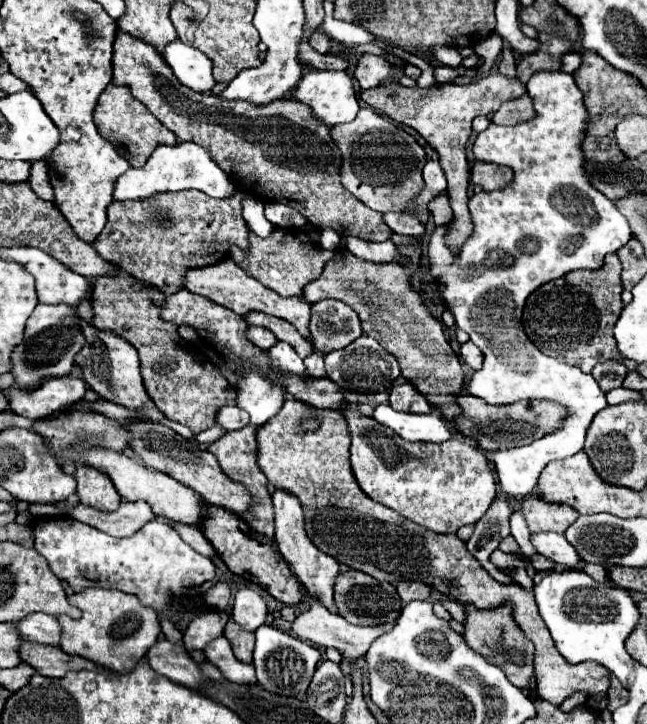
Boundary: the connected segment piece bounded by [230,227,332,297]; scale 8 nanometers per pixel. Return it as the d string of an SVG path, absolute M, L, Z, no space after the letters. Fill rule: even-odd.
M274 229L270 239L260 239L254 237L254 233L250 233L250 249L248 253L244 253L242 249L234 247L230 249L230 257L250 275L254 275L260 283L264 283L266 287L270 287L272 291L276 291L282 297L302 297L304 285L318 279L324 263L328 261L328 257L332 255L332 251L326 249L306 249L306 245L302 245L298 241L298 235L290 229Z

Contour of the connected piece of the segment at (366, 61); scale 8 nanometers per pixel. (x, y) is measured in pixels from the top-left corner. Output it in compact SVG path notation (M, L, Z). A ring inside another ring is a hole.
M362 55L362 59L356 61L354 77L358 79L362 91L388 83L392 75L392 65L382 55Z

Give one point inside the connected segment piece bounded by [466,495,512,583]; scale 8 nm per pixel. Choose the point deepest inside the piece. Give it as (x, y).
(494, 525)

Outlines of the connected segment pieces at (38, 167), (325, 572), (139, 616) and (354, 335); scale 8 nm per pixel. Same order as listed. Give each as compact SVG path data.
M36 161L32 165L32 175L30 175L30 187L34 189L34 193L44 199L44 201L54 201L54 189L50 185L50 177L48 177L48 165L44 161Z
M276 489L272 493L272 501L274 501L274 511L276 511L276 535L274 541L278 545L278 551L282 553L282 557L288 561L288 565L292 567L294 575L300 579L300 583L308 589L310 597L314 597L320 605L324 605L326 609L334 609L334 579L340 573L338 569L338 561L326 553L322 553L306 535L304 529L304 513L302 513L302 505L298 501L296 495Z
M90 587L86 591L68 596L68 601L82 611L80 619L72 619L68 615L60 617L60 625L64 631L60 647L70 655L80 655L112 671L126 673L134 667L136 661L140 661L146 655L146 651L158 639L160 633L158 615L154 615L152 609L146 609L136 595Z
M324 299L314 303L310 319L310 343L320 353L344 349L362 335L360 317L342 301Z

